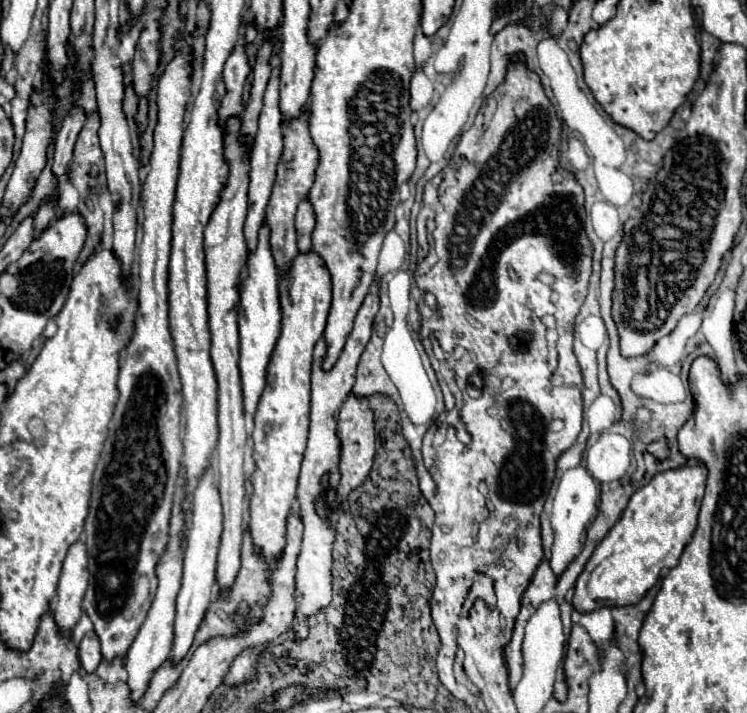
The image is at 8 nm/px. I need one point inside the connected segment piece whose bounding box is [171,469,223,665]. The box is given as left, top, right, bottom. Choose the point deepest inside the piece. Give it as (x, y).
(203, 537)

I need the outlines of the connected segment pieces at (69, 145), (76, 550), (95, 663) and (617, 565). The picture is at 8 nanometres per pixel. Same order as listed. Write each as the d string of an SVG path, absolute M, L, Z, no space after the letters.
M73 105L71 111L61 121L61 127L55 137L55 159L53 159L53 173L57 177L67 173L69 161L73 157L73 145L83 123L85 123L85 111L77 105Z
M77 541L63 563L59 587L57 587L57 601L53 605L53 619L63 637L71 637L73 629L81 619L81 601L89 585L89 571L87 571L87 553L83 541Z
M87 631L79 645L79 661L87 673L93 673L101 663L101 643L95 631Z
M691 461L679 469L657 473L629 499L619 523L603 537L577 579L573 607L579 613L613 605L633 605L657 583L663 569L673 569L697 527L697 511L705 493L707 469Z

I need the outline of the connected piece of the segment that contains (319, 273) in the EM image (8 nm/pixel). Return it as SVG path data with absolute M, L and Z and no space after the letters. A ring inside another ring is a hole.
M311 251L305 255L297 255L291 271L287 277L279 283L281 293L281 311L283 311L283 325L281 325L281 337L275 345L275 351L269 361L267 369L267 385L259 399L259 407L255 413L255 429L253 429L253 461L255 469L251 475L253 495L251 495L251 541L257 555L261 555L267 563L279 561L283 555L283 549L287 545L287 521L291 507L295 503L295 489L297 489L297 477L299 467L303 459L303 451L307 445L307 429L309 429L309 393L311 393L311 367L313 367L313 349L315 343L323 337L325 325L327 325L327 313L331 305L331 279L327 273L327 267L323 261Z

